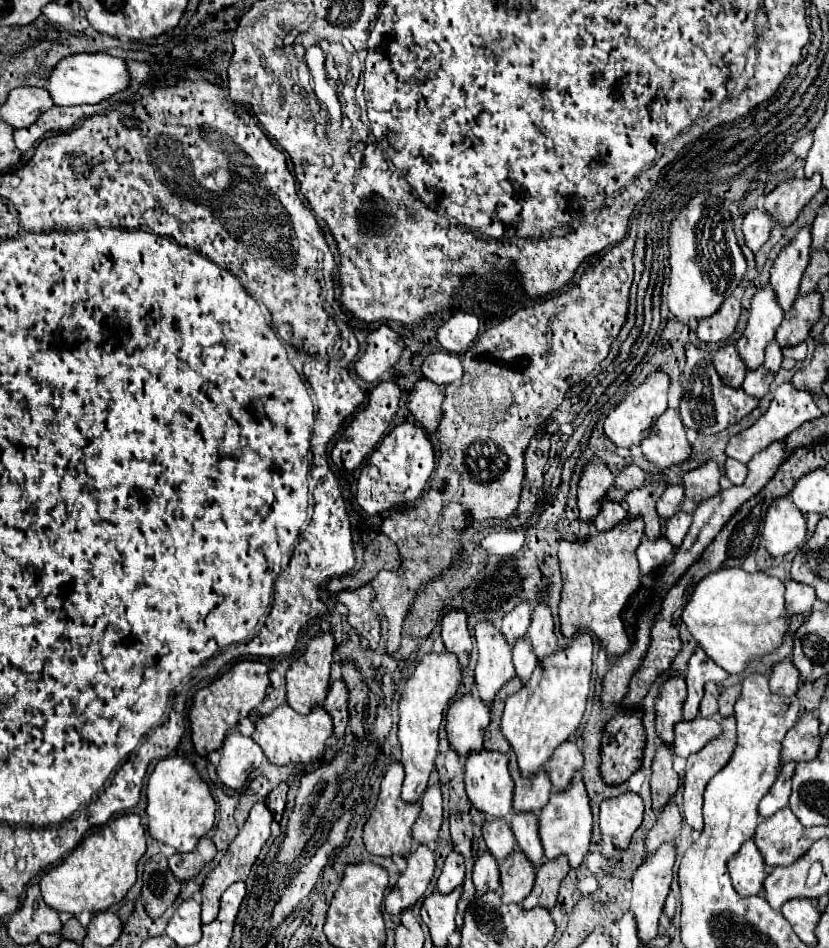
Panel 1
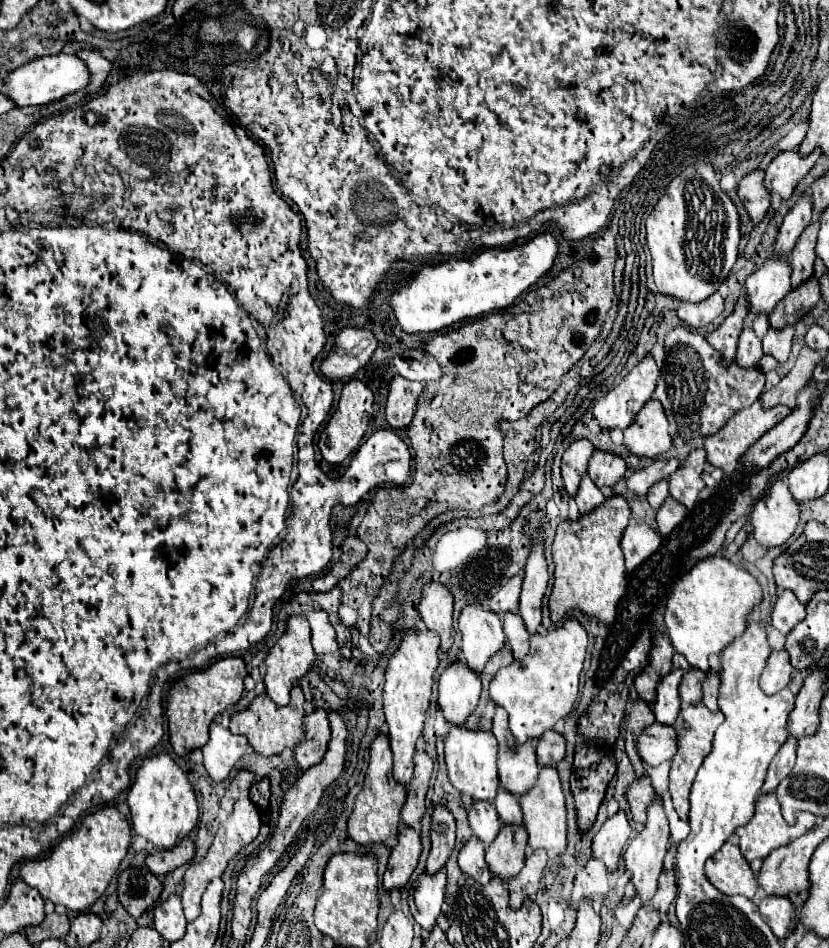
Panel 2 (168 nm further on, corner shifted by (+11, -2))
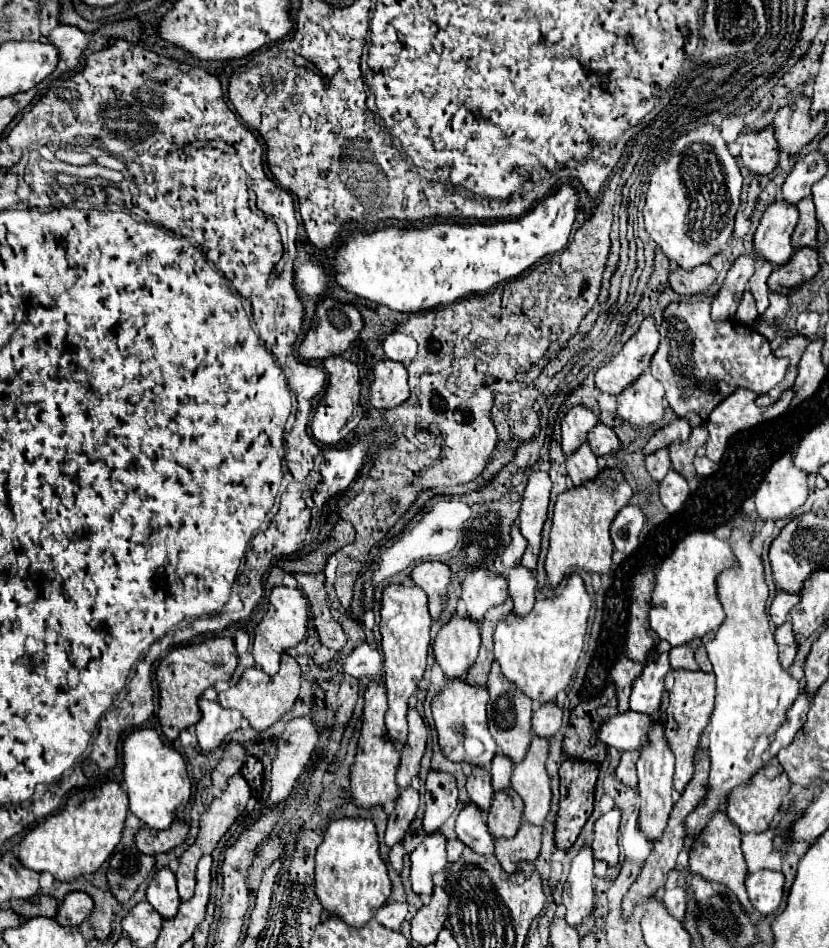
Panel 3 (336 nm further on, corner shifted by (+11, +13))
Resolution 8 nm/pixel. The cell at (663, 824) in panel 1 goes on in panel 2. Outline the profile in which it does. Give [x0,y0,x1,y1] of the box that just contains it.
[626,776,654,828]

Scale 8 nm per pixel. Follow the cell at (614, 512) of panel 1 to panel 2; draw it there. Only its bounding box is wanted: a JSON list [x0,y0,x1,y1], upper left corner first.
[574,474,606,514]

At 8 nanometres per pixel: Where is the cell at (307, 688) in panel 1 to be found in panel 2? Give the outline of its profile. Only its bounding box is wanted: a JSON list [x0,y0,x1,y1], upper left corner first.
[264,614,316,706]

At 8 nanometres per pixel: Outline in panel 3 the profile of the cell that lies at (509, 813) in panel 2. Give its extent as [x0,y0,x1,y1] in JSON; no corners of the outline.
[490,753,512,791]

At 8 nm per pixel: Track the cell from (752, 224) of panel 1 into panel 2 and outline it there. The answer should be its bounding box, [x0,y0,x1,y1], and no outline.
[738,170,770,224]

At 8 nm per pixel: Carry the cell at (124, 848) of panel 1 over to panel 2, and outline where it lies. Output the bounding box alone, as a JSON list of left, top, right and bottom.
[20,806,130,912]

